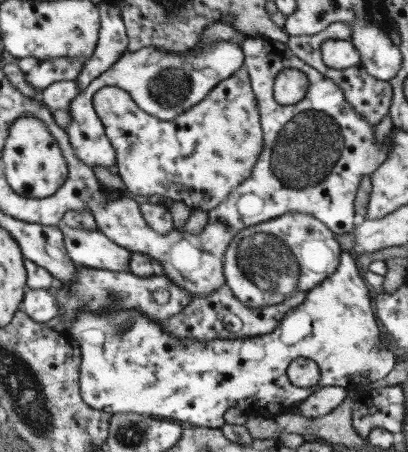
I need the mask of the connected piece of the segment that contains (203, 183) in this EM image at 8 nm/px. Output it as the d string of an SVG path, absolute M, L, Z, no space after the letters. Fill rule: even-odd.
M242 64L242 68L236 70L230 78L218 82L210 90L210 94L202 98L202 102L178 114L174 120L160 120L146 114L136 106L136 102L130 98L126 90L116 86L104 86L94 94L92 106L104 126L106 138L110 140L116 152L116 164L114 164L118 168L116 176L124 182L128 192L146 198L158 194L170 198L172 202L182 202L192 210L200 210L208 214L218 204L222 204L238 184L250 178L252 168L256 166L256 160L262 154L264 136L260 126L258 100L254 98L246 70L248 68Z

